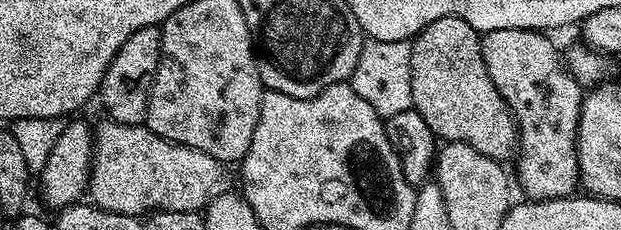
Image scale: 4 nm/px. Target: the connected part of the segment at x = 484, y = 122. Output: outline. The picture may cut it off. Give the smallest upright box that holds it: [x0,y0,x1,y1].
[412,18,519,164]

